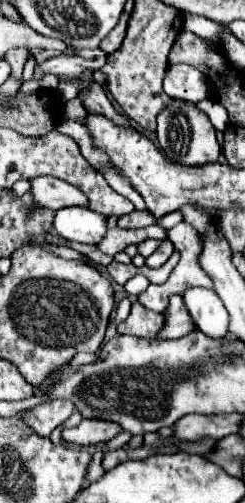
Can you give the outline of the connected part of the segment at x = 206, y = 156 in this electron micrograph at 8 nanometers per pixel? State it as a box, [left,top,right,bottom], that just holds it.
[157,99,221,165]

